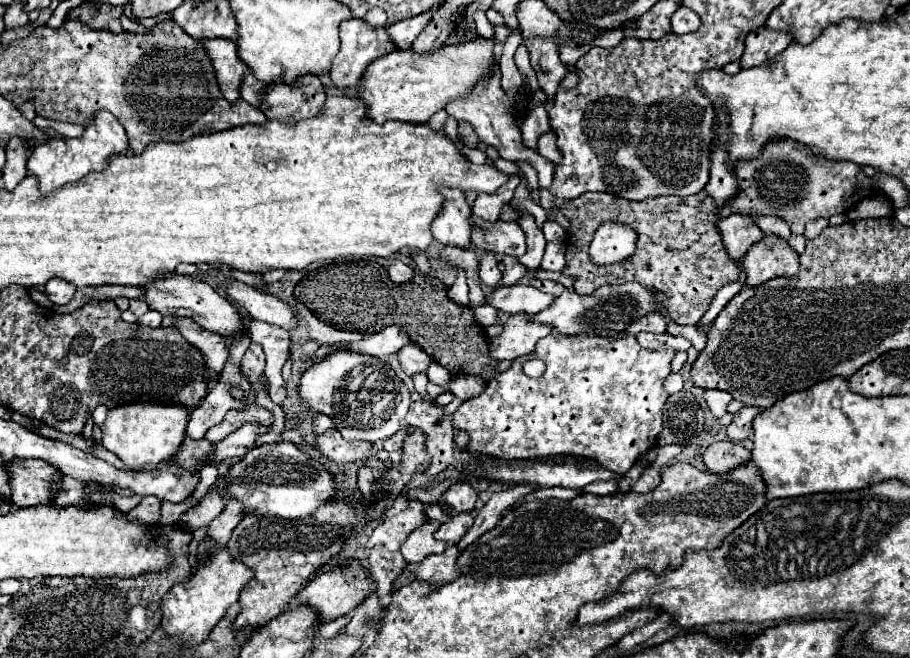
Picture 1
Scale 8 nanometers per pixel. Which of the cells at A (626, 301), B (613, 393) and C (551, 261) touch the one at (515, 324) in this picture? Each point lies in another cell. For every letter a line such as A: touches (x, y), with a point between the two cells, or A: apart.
A: touches (541, 323)
B: touches (534, 348)
C: apart

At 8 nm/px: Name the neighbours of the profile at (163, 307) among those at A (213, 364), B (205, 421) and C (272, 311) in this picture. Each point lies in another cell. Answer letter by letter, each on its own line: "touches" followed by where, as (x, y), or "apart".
A: touches (197, 324)
B: touches (238, 335)
C: touches (236, 306)

